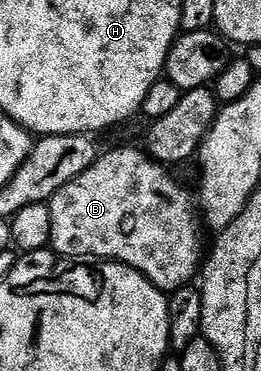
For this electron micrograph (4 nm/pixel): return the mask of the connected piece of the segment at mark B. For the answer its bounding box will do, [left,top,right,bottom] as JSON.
[48,147,204,294]

